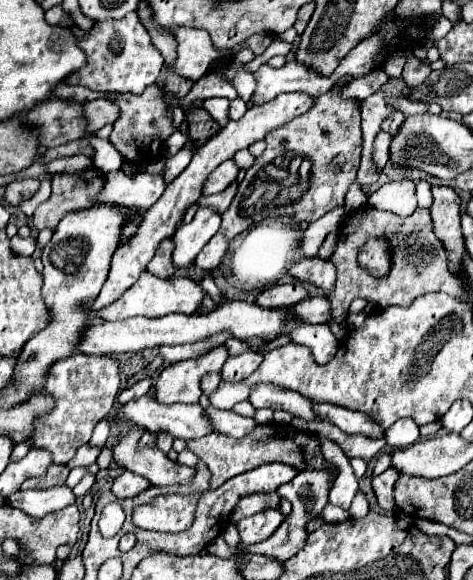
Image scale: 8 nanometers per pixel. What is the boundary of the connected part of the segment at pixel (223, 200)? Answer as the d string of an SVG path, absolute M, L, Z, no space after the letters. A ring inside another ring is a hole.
M234 181L228 189L224 189L222 193L218 193L218 195L202 195L200 199L198 199L198 203L204 207L214 207L214 211L218 211L218 213L224 213L226 211L226 207L232 203L232 199L234 199L234 195L236 195L236 189L238 189L238 183Z

